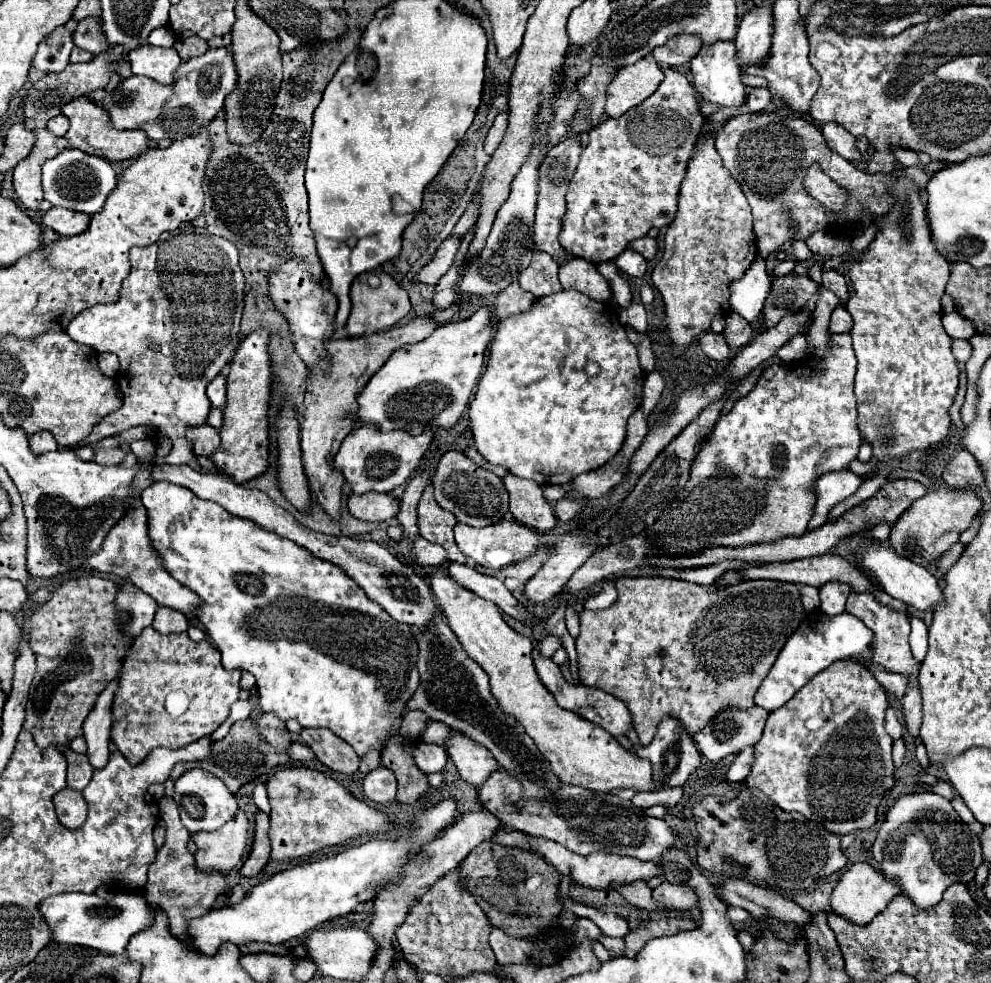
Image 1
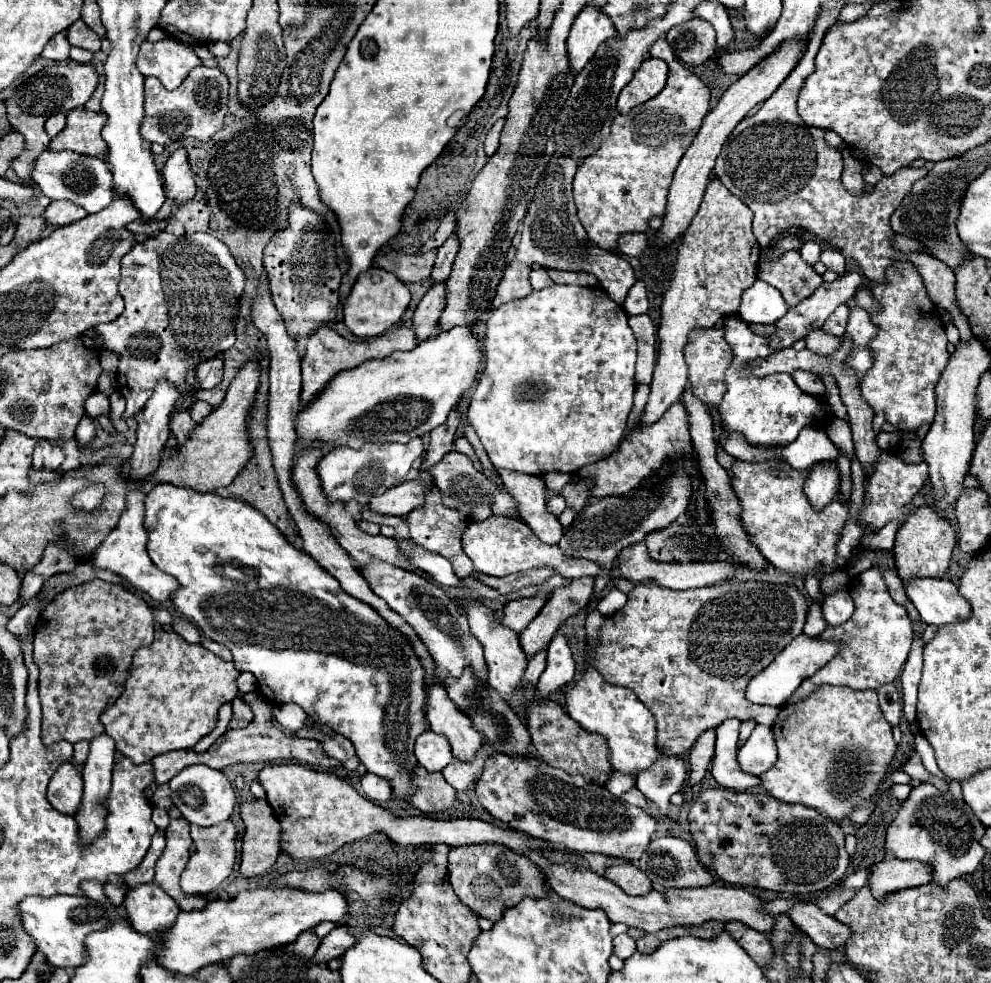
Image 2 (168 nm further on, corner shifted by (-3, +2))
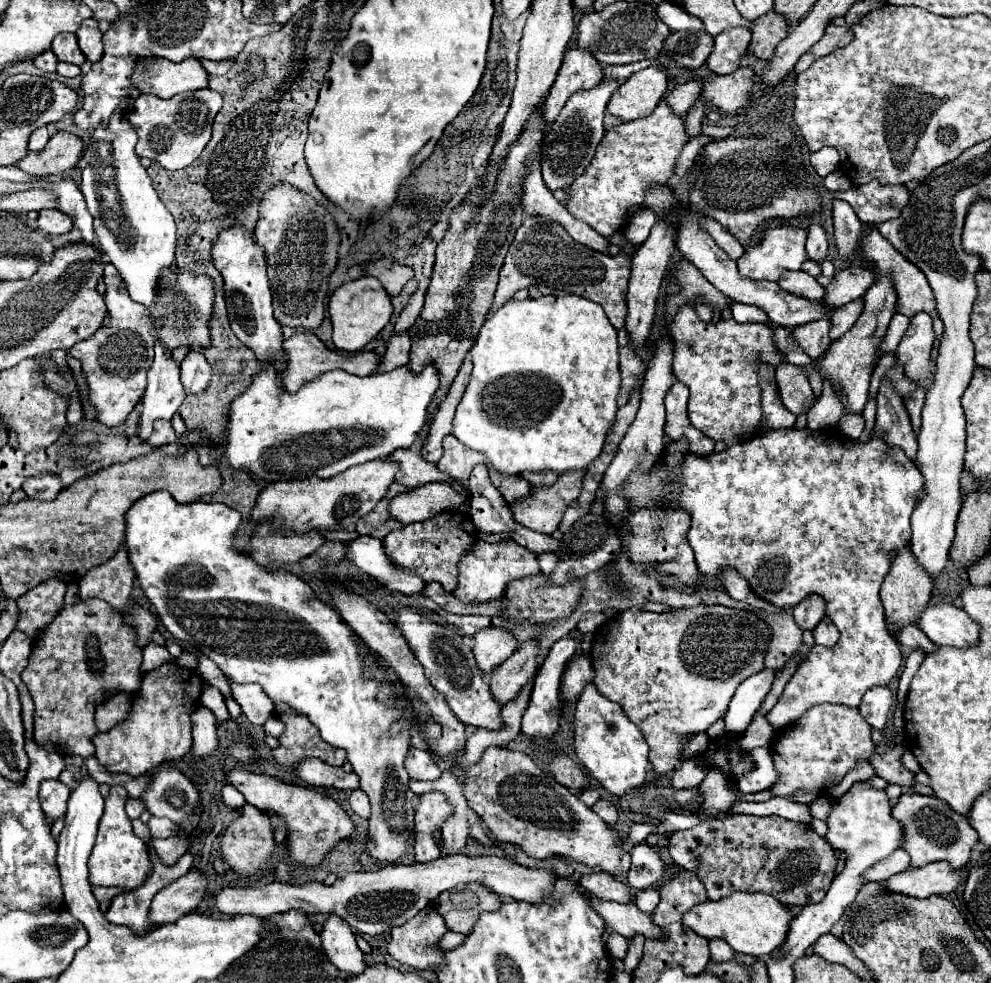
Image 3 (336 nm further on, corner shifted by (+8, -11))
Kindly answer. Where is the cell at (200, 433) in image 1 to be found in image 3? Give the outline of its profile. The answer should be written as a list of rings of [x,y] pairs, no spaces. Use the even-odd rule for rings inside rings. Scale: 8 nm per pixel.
[[[157,420],[155,430],[153,430],[153,434],[151,434],[151,438],[149,438],[147,444],[153,446],[153,448],[159,448],[159,446],[171,444],[171,442],[175,442],[175,440],[177,440],[177,434],[175,434],[171,422],[167,422],[167,420]]]

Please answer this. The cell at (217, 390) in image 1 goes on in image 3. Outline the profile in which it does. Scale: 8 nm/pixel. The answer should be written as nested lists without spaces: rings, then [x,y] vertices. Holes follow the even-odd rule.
[[[189,352],[181,364],[181,382],[187,394],[199,394],[209,386],[211,368],[201,352]]]

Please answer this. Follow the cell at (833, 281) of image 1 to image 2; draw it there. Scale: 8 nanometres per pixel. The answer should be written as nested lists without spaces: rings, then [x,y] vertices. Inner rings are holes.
[[[824,245],[824,249],[822,249],[822,259],[820,259],[820,261],[822,261],[828,269],[836,271],[838,275],[844,273],[844,255],[842,255],[838,249]]]

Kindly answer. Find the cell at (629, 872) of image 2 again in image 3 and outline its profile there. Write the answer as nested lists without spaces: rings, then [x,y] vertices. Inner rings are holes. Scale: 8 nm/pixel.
[[[607,872],[587,874],[587,876],[581,878],[579,884],[581,884],[587,892],[591,892],[593,896],[597,896],[597,898],[601,898],[601,900],[613,900],[613,902],[623,902],[623,904],[631,902],[631,892],[629,892],[629,888],[627,888],[621,880],[609,876]]]

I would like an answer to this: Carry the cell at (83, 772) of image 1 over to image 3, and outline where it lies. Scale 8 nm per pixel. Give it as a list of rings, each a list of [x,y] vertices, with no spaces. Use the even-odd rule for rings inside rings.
[[[79,600],[65,604],[49,628],[41,632],[41,640],[33,642],[33,652],[27,668],[23,670],[23,682],[27,684],[35,704],[35,742],[61,756],[77,754],[83,760],[95,754],[91,738],[97,734],[95,708],[107,700],[107,694],[131,694],[141,684],[141,662],[143,650],[135,644],[137,632],[129,626],[121,612],[105,604],[103,600]]]

